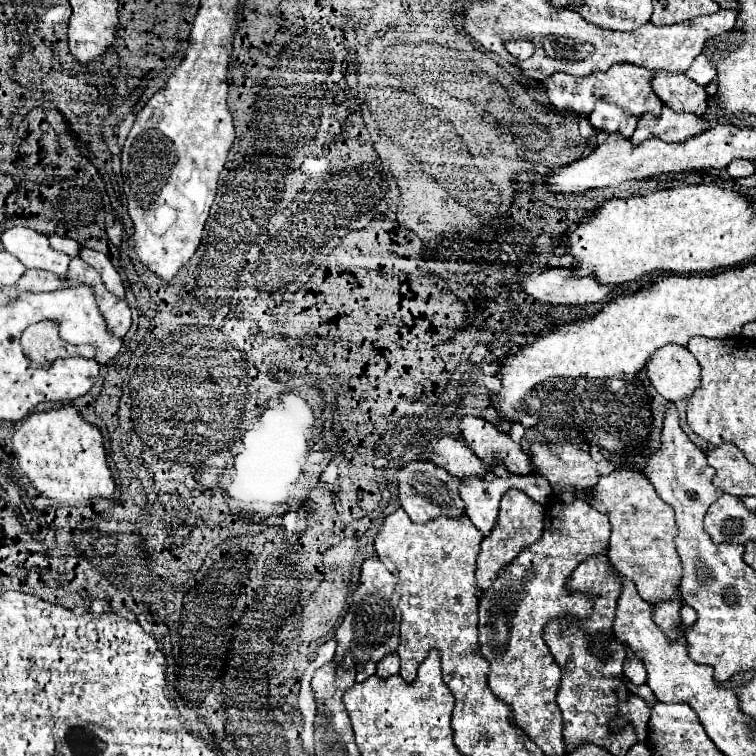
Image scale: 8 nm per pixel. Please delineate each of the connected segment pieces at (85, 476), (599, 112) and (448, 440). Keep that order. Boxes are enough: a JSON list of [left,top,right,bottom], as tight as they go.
[[14,405,116,505],[590,101,638,137],[430,437,490,477]]

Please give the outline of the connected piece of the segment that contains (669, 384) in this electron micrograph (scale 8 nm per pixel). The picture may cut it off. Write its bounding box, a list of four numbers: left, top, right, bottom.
[644,345,700,401]

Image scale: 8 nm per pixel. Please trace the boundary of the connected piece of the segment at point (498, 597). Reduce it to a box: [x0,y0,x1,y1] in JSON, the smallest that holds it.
[478,493,610,755]

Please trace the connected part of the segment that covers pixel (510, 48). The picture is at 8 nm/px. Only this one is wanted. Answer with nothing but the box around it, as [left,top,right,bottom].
[504,39,532,61]

